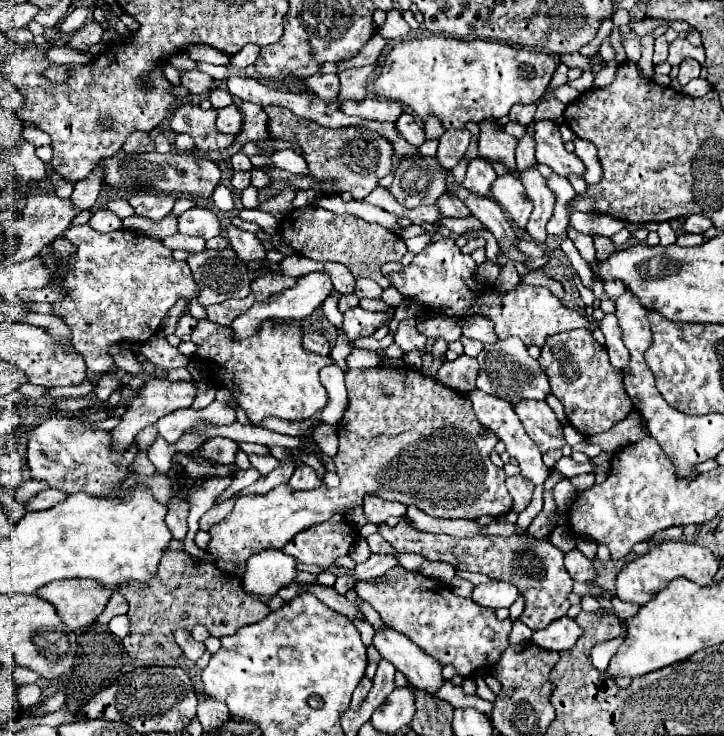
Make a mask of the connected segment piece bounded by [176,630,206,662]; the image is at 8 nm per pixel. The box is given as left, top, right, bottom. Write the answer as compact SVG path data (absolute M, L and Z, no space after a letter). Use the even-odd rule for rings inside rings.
M186 630L176 632L176 642L178 642L178 646L182 648L184 656L190 658L190 660L194 660L194 662L196 662L196 660L204 654L204 650L206 650L204 642L196 642L196 640L186 632Z

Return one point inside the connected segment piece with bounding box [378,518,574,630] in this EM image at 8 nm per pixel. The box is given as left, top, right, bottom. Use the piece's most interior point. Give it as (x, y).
(535, 567)

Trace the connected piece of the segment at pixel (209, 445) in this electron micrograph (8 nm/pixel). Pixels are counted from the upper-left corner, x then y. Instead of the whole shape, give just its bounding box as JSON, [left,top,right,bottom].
[194,438,238,466]

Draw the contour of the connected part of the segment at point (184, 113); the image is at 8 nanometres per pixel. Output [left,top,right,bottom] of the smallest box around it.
[170,104,234,150]

